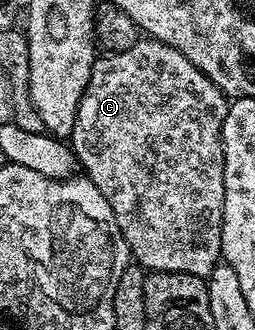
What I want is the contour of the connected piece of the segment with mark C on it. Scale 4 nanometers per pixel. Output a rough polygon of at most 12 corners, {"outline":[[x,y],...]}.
{"outline":[[140,38],[69,147],[134,263],[221,262],[228,97]]}

